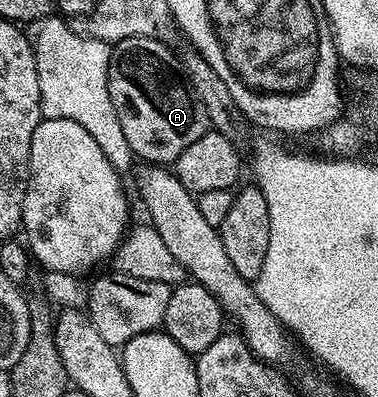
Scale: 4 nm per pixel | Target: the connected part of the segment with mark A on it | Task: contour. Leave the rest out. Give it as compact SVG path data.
M155 36L115 41L108 67L110 102L114 102L114 114L122 122L122 134L130 142L133 157L161 166L171 165L190 142L198 142L210 128L202 102L188 85L183 63L168 46Z

